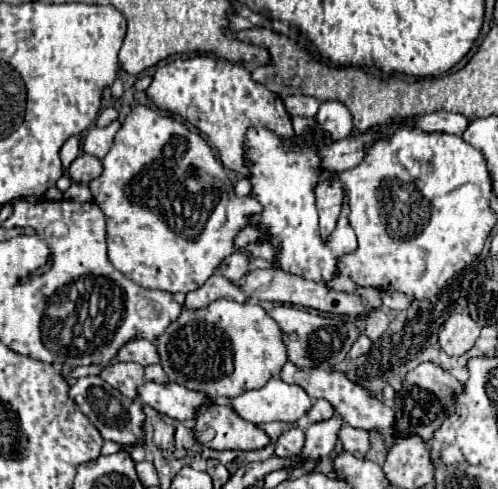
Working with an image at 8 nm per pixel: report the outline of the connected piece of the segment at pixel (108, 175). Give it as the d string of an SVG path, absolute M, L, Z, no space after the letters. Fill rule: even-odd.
M147 105L131 109L115 135L111 151L103 157L103 173L89 187L95 203L107 217L109 261L137 285L169 293L199 289L237 251L235 237L239 231L255 227L251 217L263 211L263 205L253 195L239 197L235 193L225 167L199 131Z

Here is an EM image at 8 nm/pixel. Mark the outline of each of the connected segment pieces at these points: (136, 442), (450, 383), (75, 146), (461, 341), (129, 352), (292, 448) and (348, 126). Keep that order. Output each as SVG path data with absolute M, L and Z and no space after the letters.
M81 377L71 387L71 399L77 401L79 409L87 419L93 423L93 427L101 433L105 441L113 441L121 445L121 449L133 459L133 463L139 463L145 459L145 411L143 405L137 399L129 399L117 389L109 387L101 377Z
M421 363L415 369L407 371L401 389L395 393L395 435L397 437L415 437L419 435L425 443L431 439L431 433L443 423L453 409L453 393L461 389L461 383L441 369L435 363Z
M69 137L65 143L63 143L63 147L61 147L61 161L63 161L63 167L67 169L73 161L75 161L75 157L81 153L81 147L79 147L79 139L77 137Z
M453 313L439 331L439 345L447 355L463 355L473 347L479 331L481 327L469 315Z
M135 339L135 341L129 341L127 345L123 345L119 349L119 353L111 359L111 363L119 363L119 361L135 361L145 367L151 363L159 363L159 355L151 341Z
M289 427L287 431L283 431L275 443L275 455L277 457L295 457L295 453L299 453L299 449L303 447L303 431L297 427Z
M323 101L315 119L333 141L345 139L353 129L353 117L341 101Z

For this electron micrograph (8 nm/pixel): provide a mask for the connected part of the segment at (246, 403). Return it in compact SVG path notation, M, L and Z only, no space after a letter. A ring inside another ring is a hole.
M271 377L261 389L247 391L231 399L233 411L259 425L267 421L285 421L293 423L311 407L309 395L297 385L287 385Z

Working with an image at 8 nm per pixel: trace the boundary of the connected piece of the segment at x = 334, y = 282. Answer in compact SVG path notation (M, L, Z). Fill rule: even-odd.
M337 273L331 281L327 281L327 287L339 289L339 291L347 291L347 293L353 293L355 291L355 283L349 277L341 275L341 273Z

